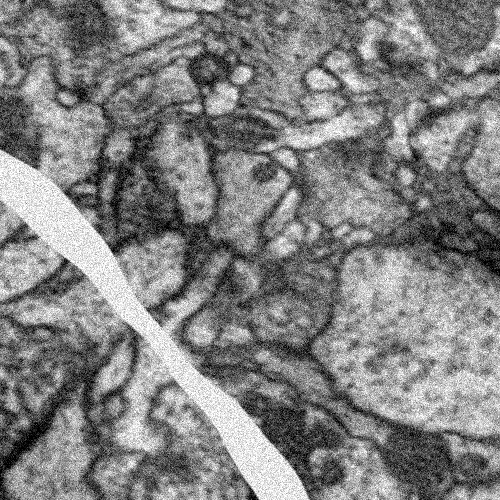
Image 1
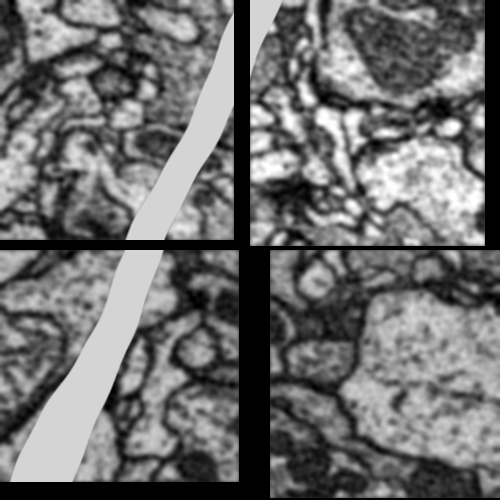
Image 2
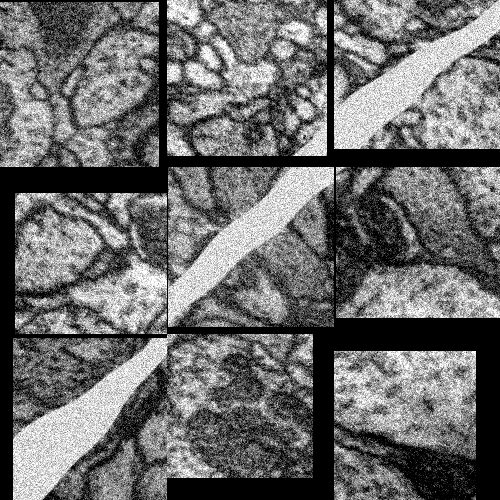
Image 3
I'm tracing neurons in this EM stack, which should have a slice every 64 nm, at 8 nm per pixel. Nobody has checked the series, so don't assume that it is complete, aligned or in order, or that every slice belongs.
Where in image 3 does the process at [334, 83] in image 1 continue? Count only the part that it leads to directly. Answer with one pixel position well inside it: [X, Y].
[284, 50]

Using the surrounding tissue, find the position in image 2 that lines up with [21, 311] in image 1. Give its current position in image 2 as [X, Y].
[6, 300]

